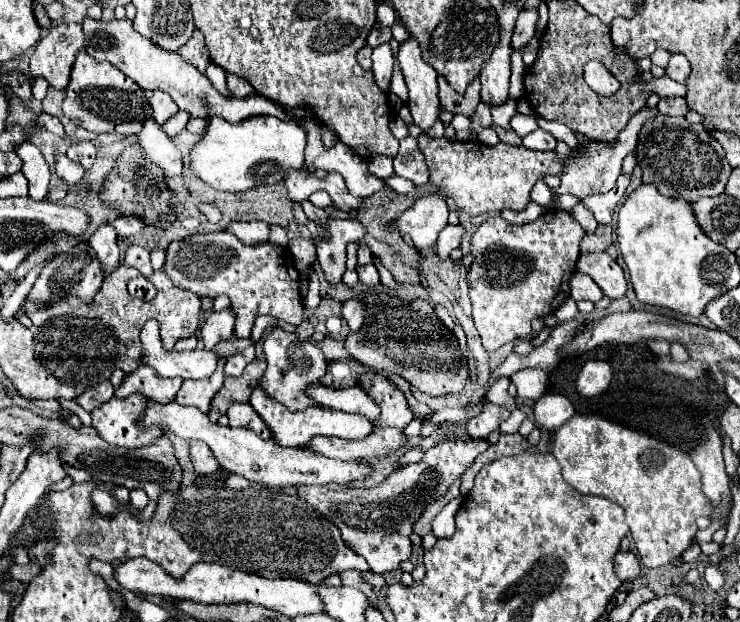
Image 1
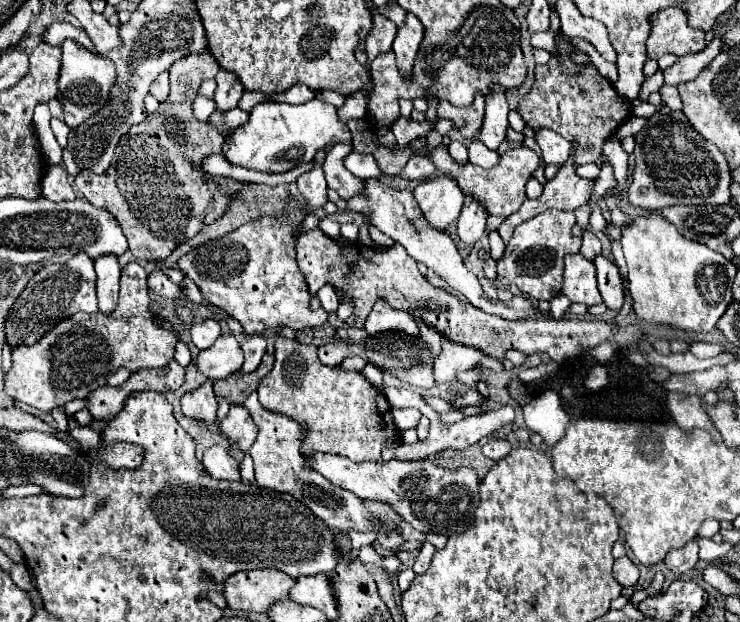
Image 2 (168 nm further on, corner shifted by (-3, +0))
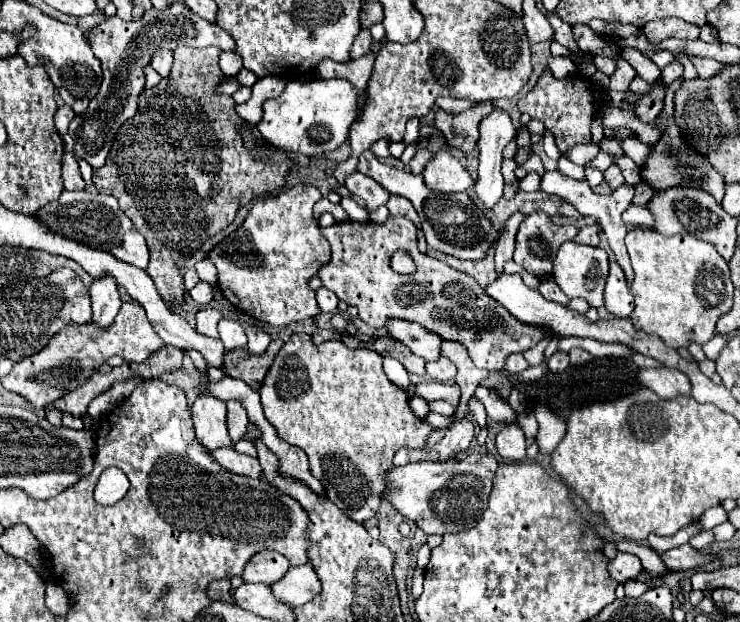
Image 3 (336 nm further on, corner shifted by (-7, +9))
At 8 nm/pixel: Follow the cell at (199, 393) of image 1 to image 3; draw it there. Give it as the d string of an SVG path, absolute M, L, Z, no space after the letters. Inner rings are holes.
M200 395L192 405L192 421L194 421L194 433L196 439L208 449L220 449L220 447L232 447L228 429L226 429L226 403L210 397Z

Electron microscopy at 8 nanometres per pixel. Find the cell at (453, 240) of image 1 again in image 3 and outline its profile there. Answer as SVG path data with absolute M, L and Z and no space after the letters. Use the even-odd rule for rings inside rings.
M494 109L486 119L480 123L480 167L478 167L478 181L476 193L480 201L490 209L494 203L504 195L504 179L500 173L502 165L502 149L514 139L516 131L510 123L510 117L502 109Z

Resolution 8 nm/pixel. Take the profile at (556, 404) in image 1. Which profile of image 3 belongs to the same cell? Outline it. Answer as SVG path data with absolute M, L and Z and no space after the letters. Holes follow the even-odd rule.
M538 407L536 409L536 419L538 419L538 435L536 435L536 443L542 455L550 455L554 451L554 447L560 443L560 439L566 433L566 423L554 415L552 411L548 411L548 407Z

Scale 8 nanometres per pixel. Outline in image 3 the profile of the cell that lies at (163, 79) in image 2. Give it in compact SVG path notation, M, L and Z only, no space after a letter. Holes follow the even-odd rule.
M156 51L152 53L150 65L160 73L160 77L166 77L172 67L172 51Z

